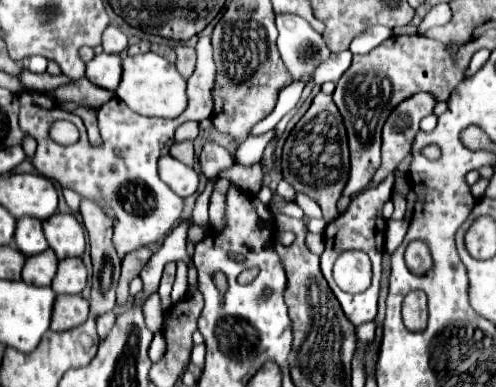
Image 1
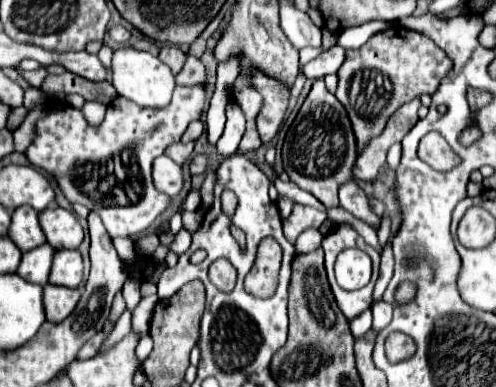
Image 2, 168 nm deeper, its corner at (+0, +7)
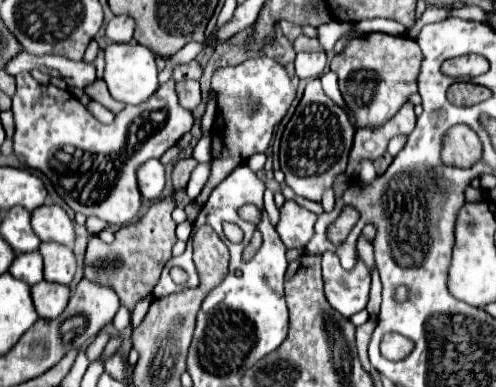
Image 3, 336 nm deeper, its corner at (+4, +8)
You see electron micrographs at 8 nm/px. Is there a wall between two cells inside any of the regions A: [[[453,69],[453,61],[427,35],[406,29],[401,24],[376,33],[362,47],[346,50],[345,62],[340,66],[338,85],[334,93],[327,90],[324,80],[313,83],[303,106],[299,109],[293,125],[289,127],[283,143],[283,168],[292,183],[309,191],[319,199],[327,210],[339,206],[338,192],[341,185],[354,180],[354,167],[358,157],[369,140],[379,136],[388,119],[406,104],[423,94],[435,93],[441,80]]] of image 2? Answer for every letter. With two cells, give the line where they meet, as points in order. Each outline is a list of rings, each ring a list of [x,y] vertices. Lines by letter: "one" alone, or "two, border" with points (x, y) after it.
A: two, border (334, 93), (334, 96), (345, 109), (355, 137), (355, 150), (358, 153)

